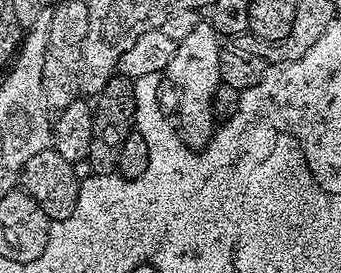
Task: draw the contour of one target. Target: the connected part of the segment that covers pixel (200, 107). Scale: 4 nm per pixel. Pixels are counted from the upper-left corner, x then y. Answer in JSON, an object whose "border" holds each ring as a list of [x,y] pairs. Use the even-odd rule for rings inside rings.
{"border":[[[200,21],[196,29],[188,33],[188,37],[177,40],[178,48],[167,65],[165,74],[170,75],[172,82],[178,86],[178,111],[182,114],[180,134],[187,147],[201,149],[210,144],[216,130],[216,120],[213,117],[213,99],[220,77],[220,53],[224,49],[223,40],[212,29],[208,21]]]}

